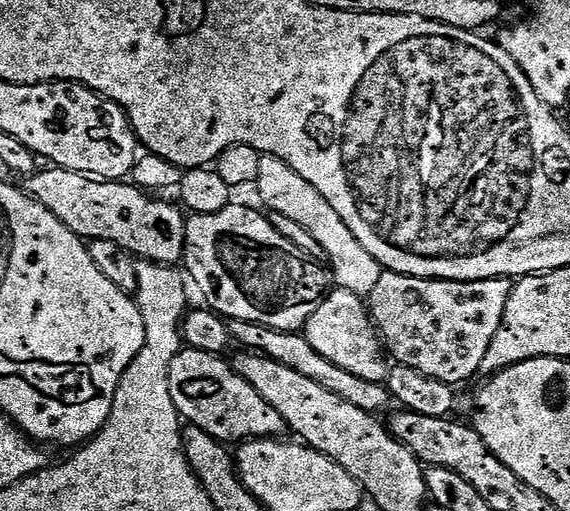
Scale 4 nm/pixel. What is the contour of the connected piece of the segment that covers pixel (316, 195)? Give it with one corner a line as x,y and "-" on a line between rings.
261,156
260,178
256,180
255,188
260,189
265,210
286,215
286,219
294,219
294,223
299,223
301,227
306,227
306,231
310,231
310,235
318,241
318,247
322,247
331,276
339,288
363,298
374,291
382,272
374,255
370,255
370,251
366,251
366,247
362,247
362,243
354,239
350,227
346,227
346,223
338,219
338,211
334,211
334,207
330,207
330,203
322,199
320,192
306,183
306,179
302,179
302,175
298,175
282,159

